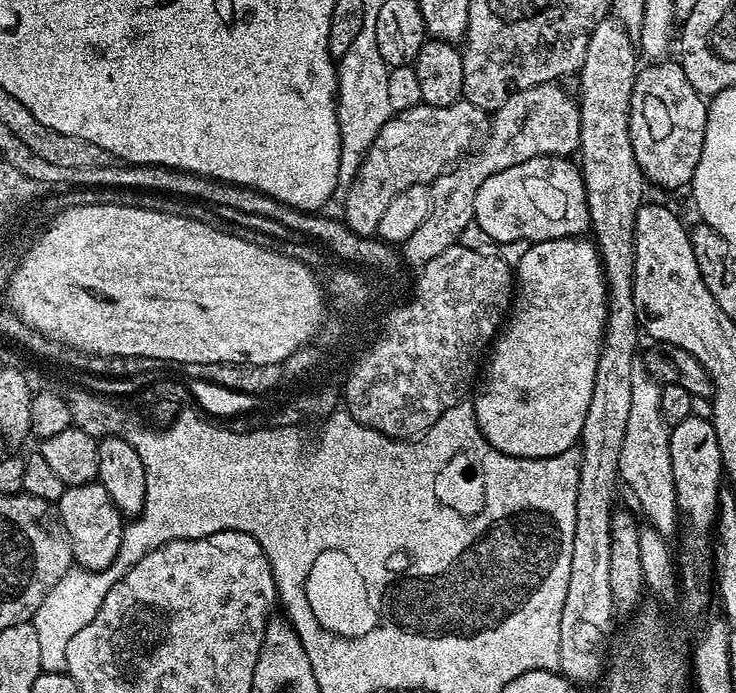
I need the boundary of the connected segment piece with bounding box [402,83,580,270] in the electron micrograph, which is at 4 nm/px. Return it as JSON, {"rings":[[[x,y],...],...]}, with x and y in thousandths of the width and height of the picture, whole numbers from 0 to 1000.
{"rings":[[[753,120],[720,124],[720,130],[704,130],[693,141],[688,141],[688,147],[682,147],[682,153],[675,162],[667,163],[666,177],[662,180],[660,195],[655,202],[658,209],[652,208],[645,218],[632,224],[629,229],[586,263],[584,309],[579,309],[579,320],[573,320],[573,326],[568,326],[568,332],[563,332],[563,338],[557,338],[554,348],[546,354],[546,375],[550,382],[561,381],[561,388],[569,390],[579,378],[584,378],[584,372],[595,372],[595,367],[601,367],[601,361],[611,361],[618,355],[633,326],[643,322],[644,286],[649,280],[649,268],[655,268],[655,263],[660,263],[660,257],[666,257],[666,251],[693,245],[693,240],[720,234],[720,228],[732,225],[776,227],[787,215],[788,152],[780,143],[779,134],[776,139],[769,128],[761,126],[766,124]]]}

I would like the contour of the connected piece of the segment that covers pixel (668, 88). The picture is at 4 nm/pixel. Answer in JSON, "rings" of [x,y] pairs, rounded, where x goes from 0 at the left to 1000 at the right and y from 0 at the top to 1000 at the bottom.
{"rings":[[[904,84],[895,89],[880,89],[865,102],[861,130],[856,136],[856,211],[861,211],[861,228],[867,234],[870,247],[875,250],[876,261],[886,264],[887,260],[897,271],[933,273],[939,267],[943,245],[948,245],[948,228],[954,228],[954,205],[959,199],[961,169],[962,150],[958,140],[951,139],[948,130],[943,130],[943,124],[938,124],[938,113],[932,113],[932,101],[927,101],[927,95],[917,85]]]}

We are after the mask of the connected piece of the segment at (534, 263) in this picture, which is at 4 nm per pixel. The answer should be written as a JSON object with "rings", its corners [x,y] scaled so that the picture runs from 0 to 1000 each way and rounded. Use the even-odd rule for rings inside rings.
{"rings":[[[787,341],[719,351],[716,361],[700,377],[698,404],[704,411],[704,420],[700,423],[693,455],[667,498],[666,518],[662,521],[663,538],[658,543],[658,566],[649,567],[647,577],[644,576],[647,608],[660,638],[666,638],[671,649],[682,649],[682,655],[693,655],[704,661],[757,658],[772,646],[784,645],[791,626],[791,609],[796,609],[796,592],[802,592],[802,569],[807,569],[807,540],[813,535],[813,511],[818,505],[821,472],[826,457],[826,408],[821,405],[821,387],[815,382],[815,364],[808,351],[803,345]]]}

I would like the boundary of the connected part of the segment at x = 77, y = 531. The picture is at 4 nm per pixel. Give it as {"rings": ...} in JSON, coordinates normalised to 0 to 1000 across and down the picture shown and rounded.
{"rings":[[[126,696],[99,704],[88,703],[84,719],[79,723],[79,737],[90,771],[95,776],[99,810],[124,825],[147,820],[160,799],[160,788],[166,788],[170,752],[155,724],[149,724],[144,701]]]}

